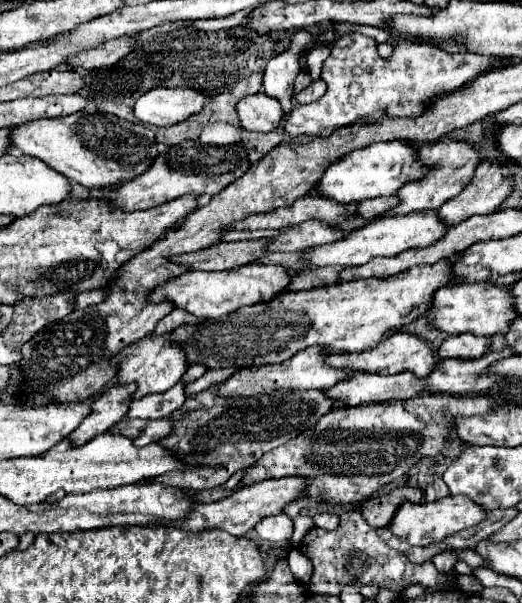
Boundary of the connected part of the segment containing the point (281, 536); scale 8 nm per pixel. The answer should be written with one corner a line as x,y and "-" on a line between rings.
276,514
276,516
270,516
270,518
260,520
254,530
256,530
256,534
262,540
268,540
268,542
284,542
284,540
290,540
292,538
294,524
292,524
292,518
290,516

